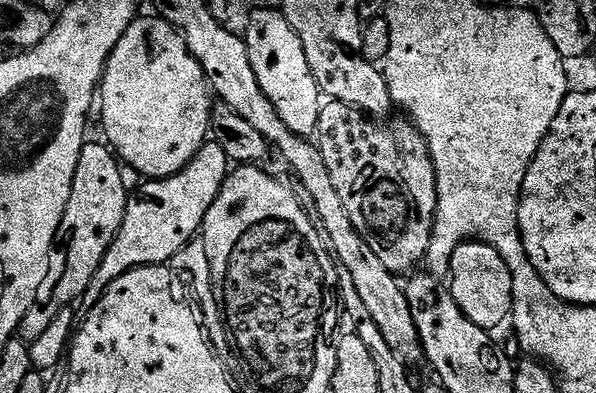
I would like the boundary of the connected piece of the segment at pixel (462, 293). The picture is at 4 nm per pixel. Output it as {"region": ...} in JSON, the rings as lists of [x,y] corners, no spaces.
{"region":[[[470,240],[466,244],[458,245],[452,255],[451,280],[450,291],[454,302],[458,302],[462,314],[466,314],[466,318],[470,318],[470,322],[474,322],[474,326],[487,330],[497,325],[506,315],[512,314],[510,270],[506,270],[506,262],[502,262],[502,254],[498,254],[498,250],[494,250],[494,246],[481,244],[478,240]]]}

